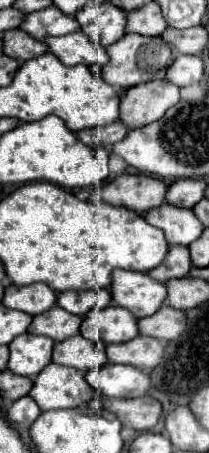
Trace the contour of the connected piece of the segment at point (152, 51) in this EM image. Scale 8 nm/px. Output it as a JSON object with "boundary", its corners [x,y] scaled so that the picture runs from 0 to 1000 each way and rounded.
{"boundary":[[[598,75],[569,93],[531,97],[512,106],[522,115],[522,141],[502,150],[483,150],[483,172],[502,181],[522,181],[531,190],[589,190],[589,194],[627,194],[684,181],[722,181],[722,177],[780,177],[799,163],[799,150],[828,141],[828,132],[847,128],[847,110],[828,102],[809,102],[780,84],[713,84],[713,79],[675,79],[675,75]]]}

